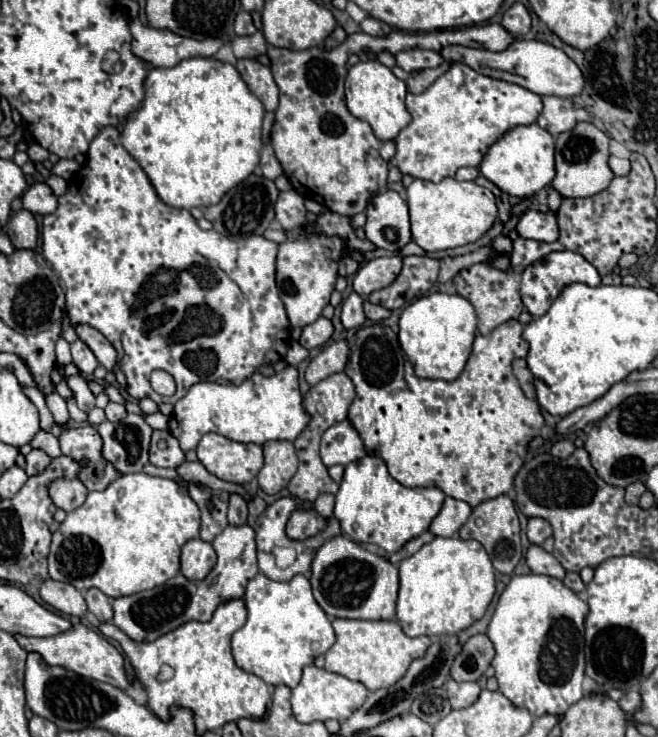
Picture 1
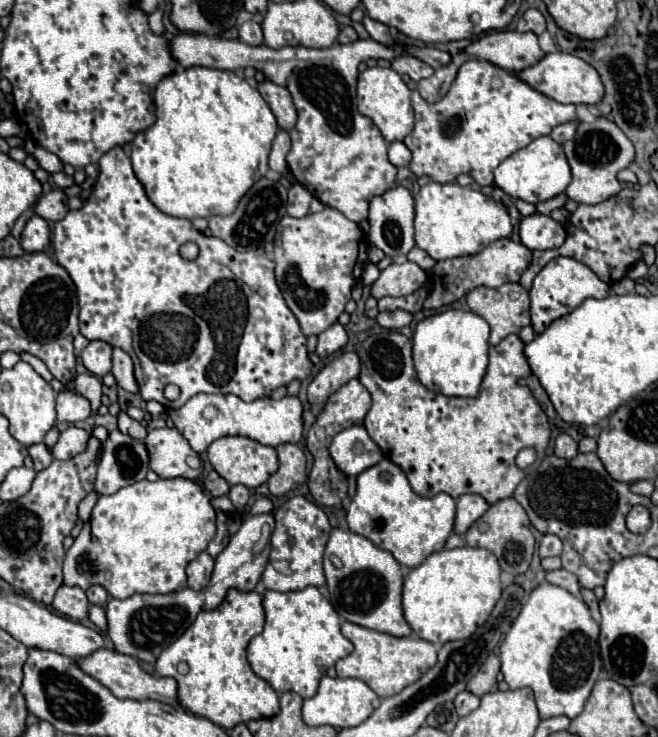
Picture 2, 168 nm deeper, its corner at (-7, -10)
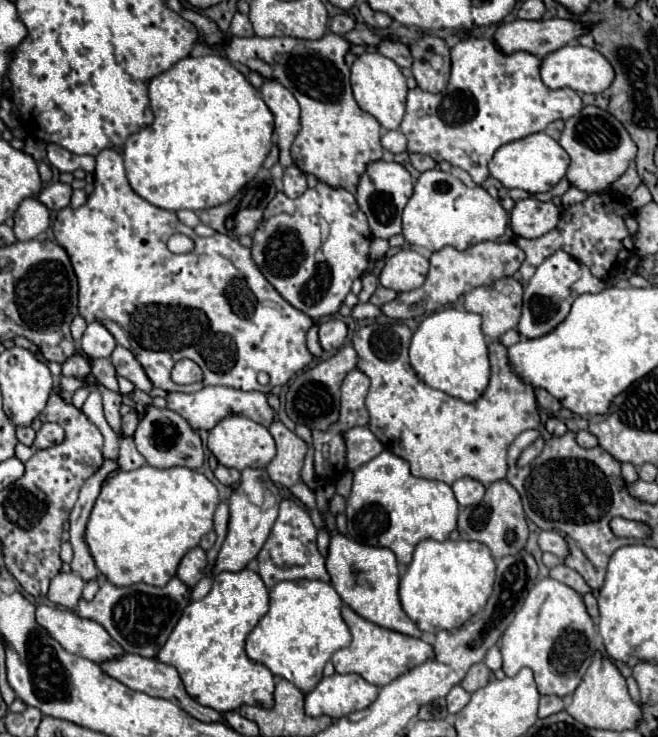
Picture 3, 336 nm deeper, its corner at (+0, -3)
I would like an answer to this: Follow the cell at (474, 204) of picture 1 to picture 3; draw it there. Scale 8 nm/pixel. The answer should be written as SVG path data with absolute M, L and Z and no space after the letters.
M439 168L419 176L415 192L403 210L403 236L409 244L437 252L445 246L467 250L485 240L497 240L507 228L507 212L501 202L481 188L467 188L459 178Z

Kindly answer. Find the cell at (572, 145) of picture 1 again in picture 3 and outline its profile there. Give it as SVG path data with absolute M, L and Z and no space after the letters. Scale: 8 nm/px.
M585 106L577 116L569 118L561 132L559 144L571 156L571 164L567 168L569 182L589 194L605 190L617 182L637 154L637 146L623 124L597 106Z

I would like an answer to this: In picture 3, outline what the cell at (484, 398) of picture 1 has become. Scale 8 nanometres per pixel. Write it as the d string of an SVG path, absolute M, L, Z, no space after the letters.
M375 322L355 332L353 348L357 350L359 364L357 368L371 378L371 388L367 394L367 410L369 410L369 428L379 438L385 448L393 448L391 452L405 458L411 464L411 474L427 480L439 480L445 484L453 484L463 476L471 476L485 486L495 480L503 480L507 474L507 448L509 444L529 428L539 428L539 410L533 386L525 384L511 370L507 360L507 348L499 342L489 344L489 360L491 360L491 382L483 396L467 404L463 400L451 398L441 390L435 390L421 382L409 364L409 340L411 330L399 322Z

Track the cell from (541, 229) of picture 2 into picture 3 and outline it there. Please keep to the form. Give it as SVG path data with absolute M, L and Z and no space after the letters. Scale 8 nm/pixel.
M527 198L527 200L515 202L515 208L510 211L510 228L515 236L539 238L539 236L547 234L549 230L553 230L557 226L559 218L561 218L561 208L555 206L553 202L539 202L535 198Z

